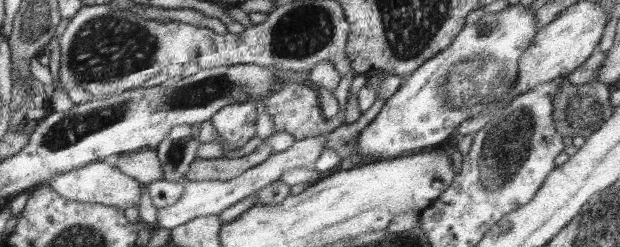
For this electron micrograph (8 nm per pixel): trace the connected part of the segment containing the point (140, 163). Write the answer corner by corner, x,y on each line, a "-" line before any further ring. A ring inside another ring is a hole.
145,147
141,150
123,153
113,157
111,163
121,171
123,175
133,178
143,186
163,179
161,161
156,148

